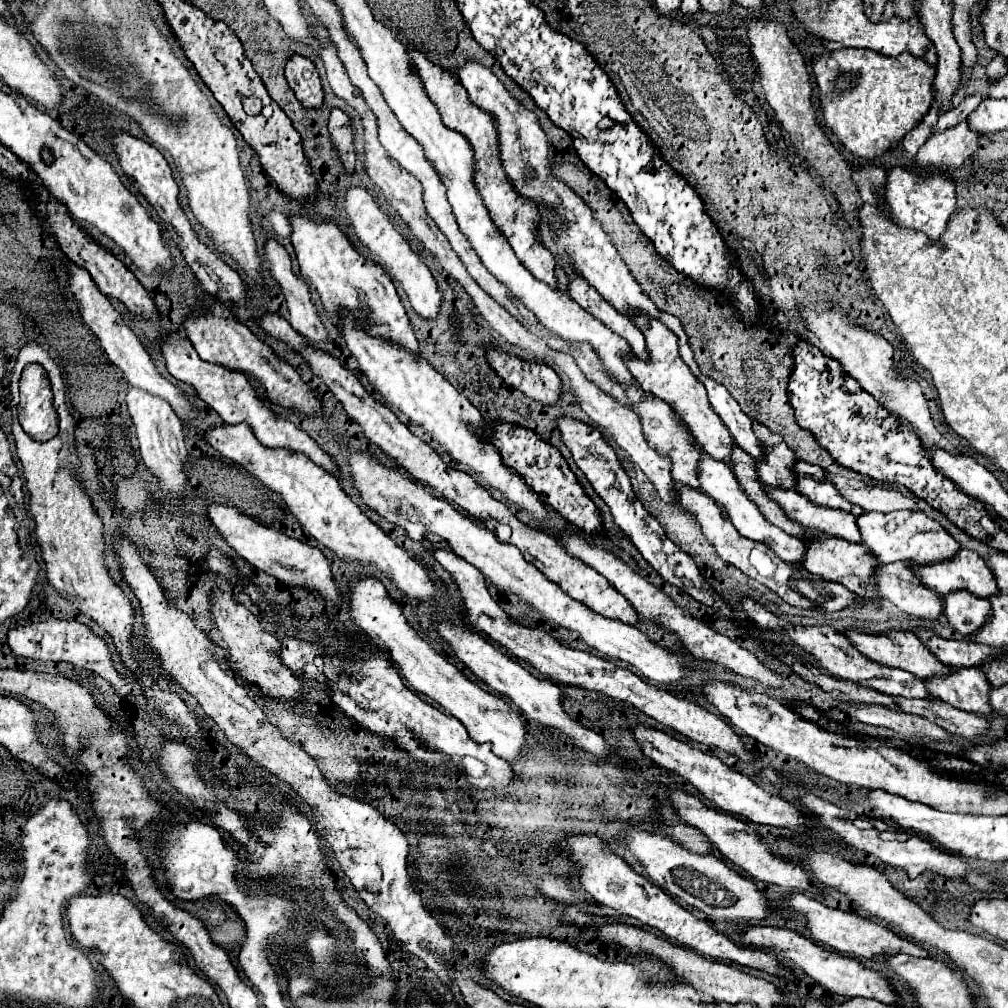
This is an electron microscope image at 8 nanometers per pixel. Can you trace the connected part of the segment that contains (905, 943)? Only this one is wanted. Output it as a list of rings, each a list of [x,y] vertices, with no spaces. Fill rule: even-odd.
[[[794,894],[790,900],[786,900],[786,906],[804,914],[808,918],[808,928],[812,932],[812,938],[832,950],[838,950],[840,954],[850,954],[850,956],[856,956],[856,958],[874,958],[874,956],[894,956],[894,954],[910,954],[910,956],[922,956],[922,958],[928,958],[930,952],[922,946],[918,946],[916,942],[908,940],[908,938],[902,938],[898,934],[894,934],[888,926],[882,926],[878,922],[872,922],[868,918],[862,918],[858,914],[852,914],[852,912],[842,912],[842,910],[832,910],[820,902],[816,902],[814,898],[806,896],[806,894]]]

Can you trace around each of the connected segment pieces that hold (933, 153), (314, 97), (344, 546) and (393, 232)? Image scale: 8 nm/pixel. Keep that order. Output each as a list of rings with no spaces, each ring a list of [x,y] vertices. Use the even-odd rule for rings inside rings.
[[[966,120],[960,124],[946,128],[942,132],[934,132],[926,144],[918,150],[916,162],[920,166],[944,166],[948,170],[960,168],[966,158],[970,158],[978,148],[978,134],[968,126]]]
[[[292,56],[286,64],[286,80],[306,110],[320,110],[324,106],[322,84],[316,66],[304,56]]]
[[[246,422],[228,426],[212,426],[202,434],[202,440],[220,452],[220,456],[232,460],[234,464],[246,468],[252,476],[256,476],[266,488],[280,494],[288,510],[302,524],[302,528],[316,538],[322,546],[332,550],[340,558],[358,558],[366,566],[376,566],[384,578],[392,580],[404,594],[416,600],[432,600],[434,584],[420,564],[406,552],[396,546],[396,542],[386,536],[376,524],[368,520],[368,516],[356,506],[350,496],[340,488],[338,480],[328,474],[322,466],[314,464],[300,452],[288,448],[268,448],[262,446],[252,428]]]
[[[350,188],[346,194],[346,212],[352,220],[356,236],[364,242],[364,246],[370,250],[372,256],[380,258],[376,262],[382,264],[382,268],[390,274],[390,278],[402,284],[414,312],[424,320],[434,320],[440,314],[440,304],[442,304],[442,294],[438,292],[436,280],[430,274],[428,266],[412,252],[410,244],[402,238],[402,234],[392,226],[388,216],[376,206],[372,196],[364,188]]]

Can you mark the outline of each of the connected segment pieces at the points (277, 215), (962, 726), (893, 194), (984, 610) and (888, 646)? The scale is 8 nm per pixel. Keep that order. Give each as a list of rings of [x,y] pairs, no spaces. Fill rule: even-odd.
[[[272,212],[272,214],[270,214],[270,224],[272,224],[272,228],[274,228],[274,232],[276,232],[278,236],[288,236],[288,226],[290,226],[290,222],[288,222],[288,218],[286,218],[282,212]]]
[[[896,698],[896,704],[900,706],[900,710],[924,716],[930,722],[938,724],[940,728],[944,728],[956,736],[962,736],[962,738],[974,738],[978,734],[986,734],[990,728],[986,716],[958,710],[958,708],[938,700],[938,698],[934,698],[934,700]]]
[[[894,166],[888,176],[886,202],[896,224],[926,232],[932,240],[938,240],[946,230],[948,218],[956,210],[954,180],[946,174],[920,174],[920,172],[908,172],[902,166]]]
[[[958,590],[944,596],[944,614],[956,632],[972,636],[990,620],[990,602]]]
[[[850,630],[848,632],[850,642],[870,660],[884,664],[884,666],[892,666],[892,668],[900,668],[906,670],[910,674],[916,674],[918,678],[932,678],[932,674],[950,674],[952,668],[944,666],[934,654],[930,654],[926,650],[926,646],[918,640],[918,636],[914,632],[888,632],[888,634],[864,634],[858,630]]]

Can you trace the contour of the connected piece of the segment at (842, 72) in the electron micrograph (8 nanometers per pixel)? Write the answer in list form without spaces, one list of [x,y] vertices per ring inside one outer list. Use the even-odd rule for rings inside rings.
[[[842,48],[820,56],[814,64],[816,84],[824,122],[834,130],[838,140],[862,158],[874,160],[892,144],[898,144],[932,106],[934,66],[910,52],[896,58],[884,58],[872,50]]]

